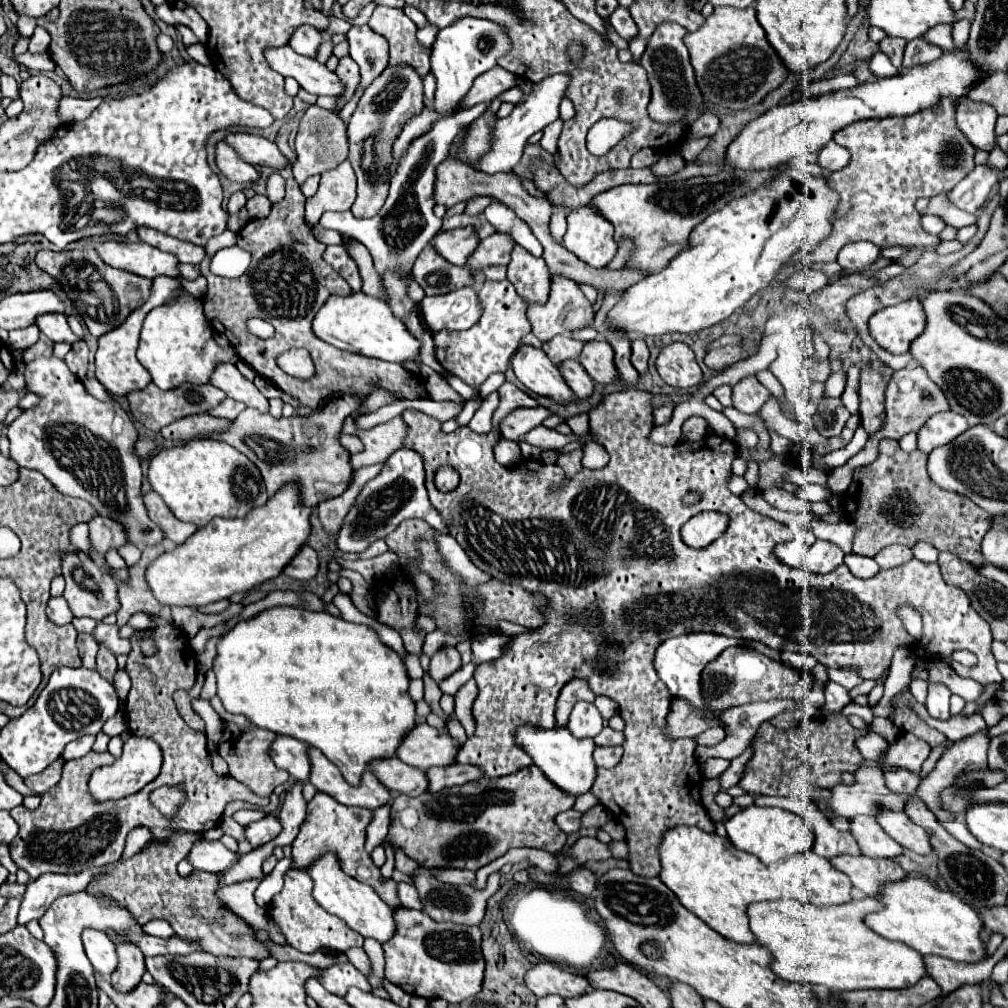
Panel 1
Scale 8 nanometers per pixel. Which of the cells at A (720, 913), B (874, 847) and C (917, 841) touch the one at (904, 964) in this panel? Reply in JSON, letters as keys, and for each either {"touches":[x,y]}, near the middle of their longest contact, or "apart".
{"A":{"touches":[748,917]},"B":"apart","C":"apart"}

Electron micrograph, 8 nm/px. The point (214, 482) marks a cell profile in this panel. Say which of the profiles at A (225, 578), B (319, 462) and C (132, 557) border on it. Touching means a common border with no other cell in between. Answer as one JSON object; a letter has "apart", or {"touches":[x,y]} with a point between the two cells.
{"A":{"touches":[235,517]},"B":{"touches":[245,457]},"C":"apart"}

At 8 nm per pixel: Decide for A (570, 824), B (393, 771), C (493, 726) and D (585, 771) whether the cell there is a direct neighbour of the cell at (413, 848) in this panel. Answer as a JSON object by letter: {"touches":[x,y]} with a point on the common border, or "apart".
{"A":{"touches":[557,824]},"B":{"touches":[417,795]},"C":{"touches":[509,774]},"D":{"touches":[553,782]}}

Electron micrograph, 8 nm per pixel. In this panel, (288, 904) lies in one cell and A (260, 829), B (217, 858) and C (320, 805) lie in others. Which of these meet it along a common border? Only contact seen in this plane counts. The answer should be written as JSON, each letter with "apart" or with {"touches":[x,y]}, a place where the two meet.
{"A":"apart","B":"apart","C":{"touches":[299,868]}}

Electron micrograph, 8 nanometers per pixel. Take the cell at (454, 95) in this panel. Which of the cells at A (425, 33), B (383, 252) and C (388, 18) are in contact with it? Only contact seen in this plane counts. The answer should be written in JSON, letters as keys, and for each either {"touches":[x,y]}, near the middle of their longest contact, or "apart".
{"A":{"touches":[435,38]},"B":{"touches":[454,115]},"C":{"touches":[430,59]}}

